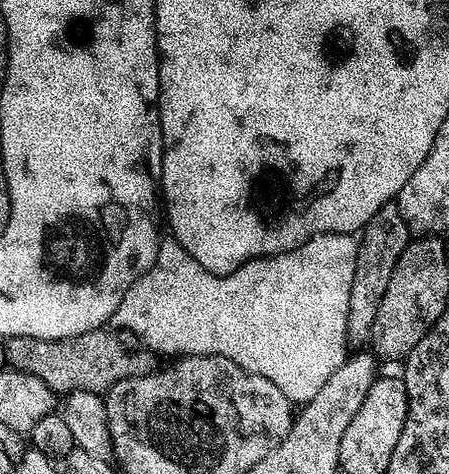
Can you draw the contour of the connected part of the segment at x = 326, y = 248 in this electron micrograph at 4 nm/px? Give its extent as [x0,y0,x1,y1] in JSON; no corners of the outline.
[113,232,359,406]

